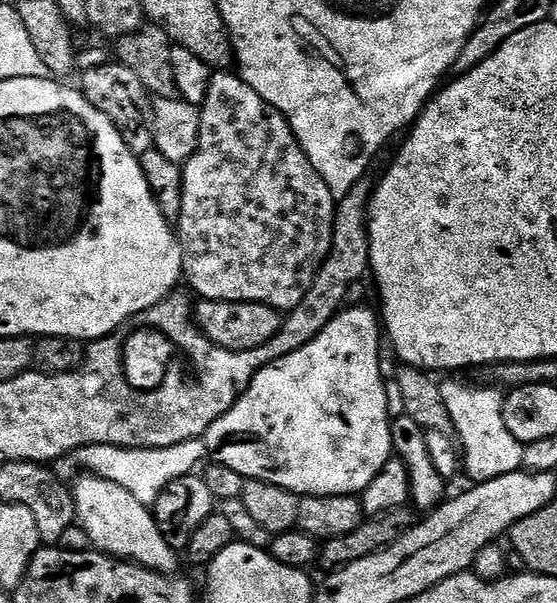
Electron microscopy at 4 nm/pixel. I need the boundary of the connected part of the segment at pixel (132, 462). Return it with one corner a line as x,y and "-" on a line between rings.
203,439
178,442
178,446
169,448
119,448
105,444
91,444
89,448
79,448
75,454
69,454
59,461
58,472
64,478
75,477
81,470
94,476
101,476
122,486
122,490
130,490
130,494
134,494
138,502
151,506
156,503
158,494
162,494
162,490
166,490
166,486
174,482
174,478
193,475
205,463
208,455
208,447

